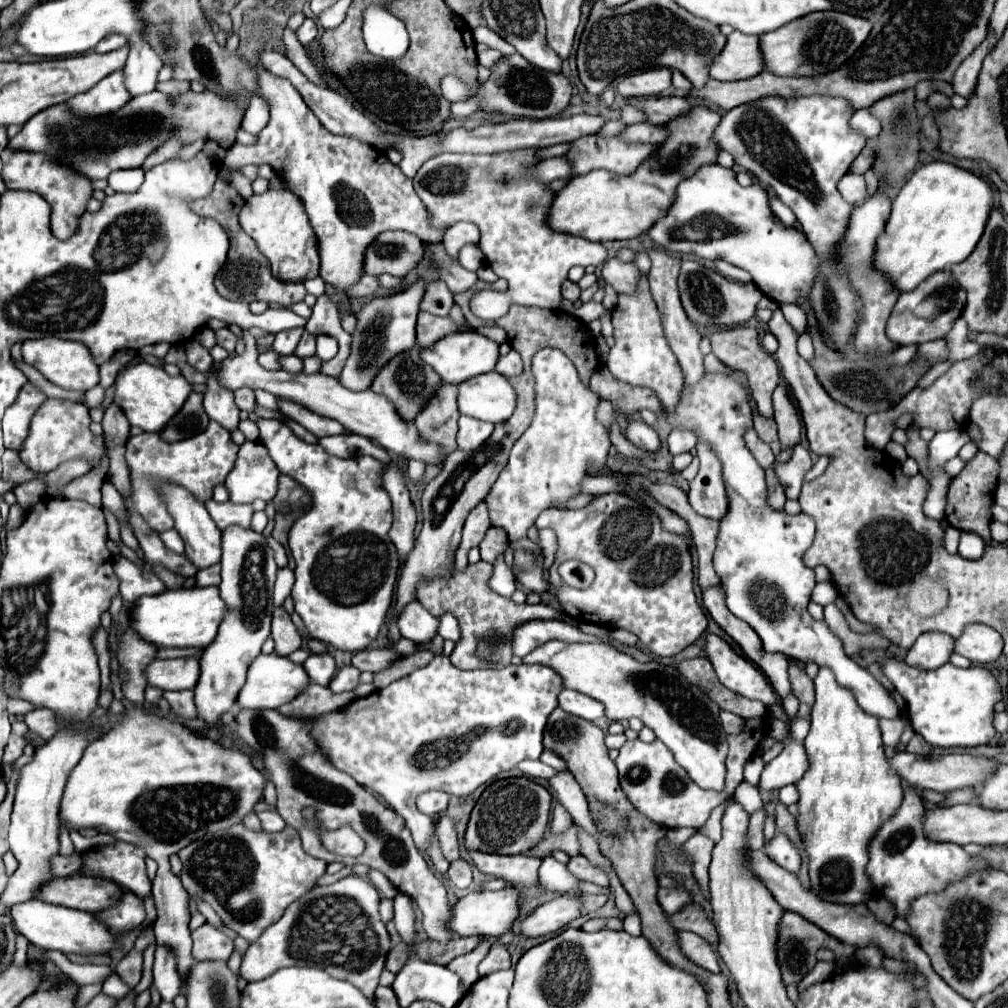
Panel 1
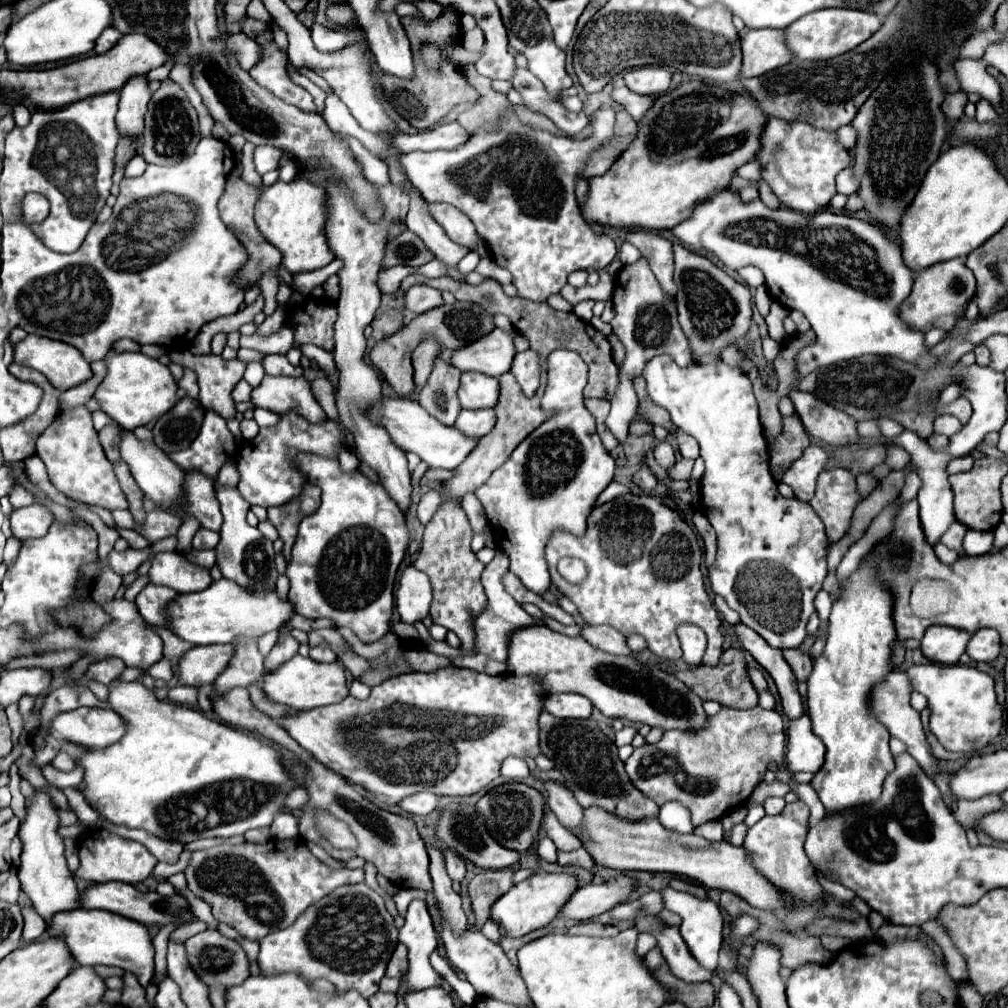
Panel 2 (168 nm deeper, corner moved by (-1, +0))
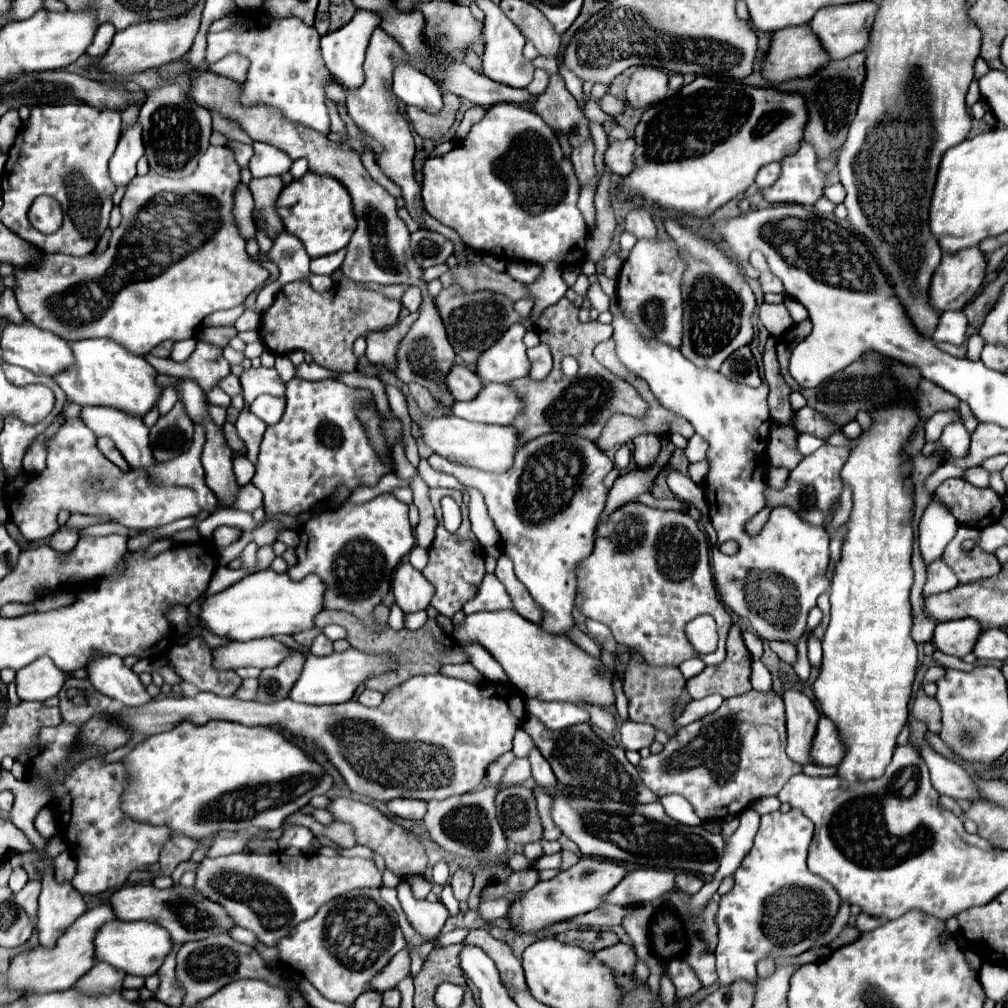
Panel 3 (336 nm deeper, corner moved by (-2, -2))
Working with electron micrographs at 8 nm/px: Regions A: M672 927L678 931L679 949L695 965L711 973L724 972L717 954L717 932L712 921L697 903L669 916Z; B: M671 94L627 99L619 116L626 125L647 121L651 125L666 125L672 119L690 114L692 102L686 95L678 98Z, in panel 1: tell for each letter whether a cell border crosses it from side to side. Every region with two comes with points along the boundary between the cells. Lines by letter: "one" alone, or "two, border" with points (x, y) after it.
A: two, border (678, 931), (694, 931), (703, 937), (716, 951)
B: two, border (625, 103), (634, 104), (640, 108), (646, 114), (647, 120)

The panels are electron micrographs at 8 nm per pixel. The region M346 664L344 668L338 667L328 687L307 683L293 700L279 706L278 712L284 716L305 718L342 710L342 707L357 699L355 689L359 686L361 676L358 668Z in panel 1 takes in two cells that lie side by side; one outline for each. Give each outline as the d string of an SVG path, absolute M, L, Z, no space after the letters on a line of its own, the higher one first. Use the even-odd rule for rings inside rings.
M350 663L347 666L338 667L336 675L328 684L328 689L336 694L356 689L360 683L361 672Z
M307 683L307 686L293 700L282 704L277 710L284 716L290 717L321 716L322 714L342 710L342 707L346 707L354 699L357 699L355 689L336 694L326 686Z

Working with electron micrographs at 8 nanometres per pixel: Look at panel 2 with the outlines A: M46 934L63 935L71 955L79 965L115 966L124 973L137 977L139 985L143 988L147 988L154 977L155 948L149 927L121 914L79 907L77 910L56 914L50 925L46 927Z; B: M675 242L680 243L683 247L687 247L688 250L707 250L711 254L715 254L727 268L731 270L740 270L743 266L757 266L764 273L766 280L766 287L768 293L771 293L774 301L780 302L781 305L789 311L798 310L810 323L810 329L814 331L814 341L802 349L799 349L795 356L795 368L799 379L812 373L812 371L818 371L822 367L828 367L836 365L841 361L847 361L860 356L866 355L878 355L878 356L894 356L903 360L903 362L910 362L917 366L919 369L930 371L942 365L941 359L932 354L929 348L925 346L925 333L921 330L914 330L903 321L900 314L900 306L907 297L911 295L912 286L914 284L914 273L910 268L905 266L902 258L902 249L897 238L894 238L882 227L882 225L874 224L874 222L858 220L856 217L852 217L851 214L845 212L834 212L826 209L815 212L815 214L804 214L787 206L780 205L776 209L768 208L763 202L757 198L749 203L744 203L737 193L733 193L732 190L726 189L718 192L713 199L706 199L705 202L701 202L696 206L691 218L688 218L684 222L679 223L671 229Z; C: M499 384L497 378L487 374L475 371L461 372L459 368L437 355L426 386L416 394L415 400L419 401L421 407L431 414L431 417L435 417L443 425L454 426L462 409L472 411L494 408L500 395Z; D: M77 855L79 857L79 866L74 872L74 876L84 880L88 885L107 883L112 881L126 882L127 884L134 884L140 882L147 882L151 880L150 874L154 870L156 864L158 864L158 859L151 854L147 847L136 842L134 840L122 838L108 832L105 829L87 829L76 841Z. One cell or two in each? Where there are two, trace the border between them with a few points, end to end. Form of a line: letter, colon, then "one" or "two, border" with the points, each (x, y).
A: one
B: one
C: two, border (462, 372), (459, 376), (457, 388), (457, 399), (462, 408)
D: one

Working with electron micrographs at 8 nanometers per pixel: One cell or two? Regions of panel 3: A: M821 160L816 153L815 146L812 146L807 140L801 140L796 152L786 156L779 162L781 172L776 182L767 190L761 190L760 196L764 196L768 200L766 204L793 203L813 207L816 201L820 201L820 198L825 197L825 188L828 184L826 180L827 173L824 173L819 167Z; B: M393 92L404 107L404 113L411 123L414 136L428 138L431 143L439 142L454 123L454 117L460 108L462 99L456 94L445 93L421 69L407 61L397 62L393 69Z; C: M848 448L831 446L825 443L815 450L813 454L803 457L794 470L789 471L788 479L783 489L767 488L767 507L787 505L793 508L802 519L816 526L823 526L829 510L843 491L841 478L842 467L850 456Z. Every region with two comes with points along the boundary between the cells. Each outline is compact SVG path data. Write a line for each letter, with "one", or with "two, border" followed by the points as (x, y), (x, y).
A: one
B: two, border (444, 92), (441, 95), (441, 107), (435, 114), (422, 107), (404, 107)
C: one

